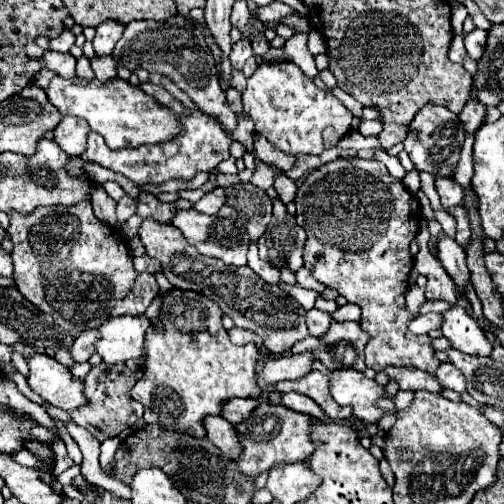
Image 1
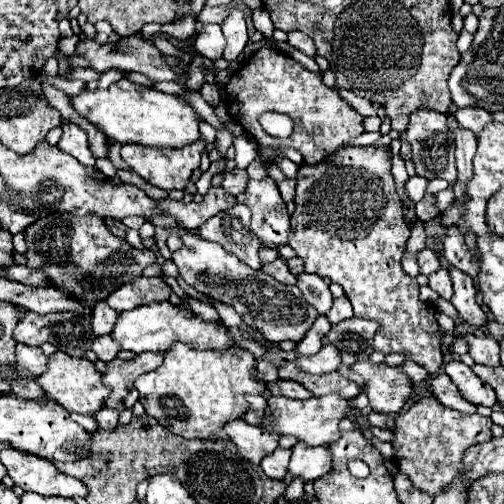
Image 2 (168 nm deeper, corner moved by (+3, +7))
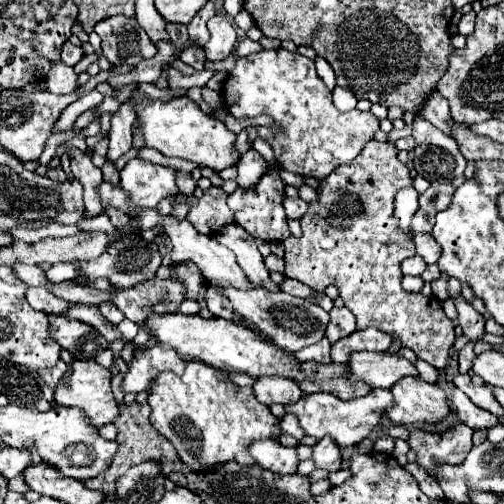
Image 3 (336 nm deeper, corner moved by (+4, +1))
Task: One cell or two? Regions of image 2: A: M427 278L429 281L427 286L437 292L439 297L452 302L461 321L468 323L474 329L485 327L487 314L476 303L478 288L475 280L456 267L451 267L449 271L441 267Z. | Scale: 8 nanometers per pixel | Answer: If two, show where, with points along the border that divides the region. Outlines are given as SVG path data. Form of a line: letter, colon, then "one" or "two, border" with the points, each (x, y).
A: two, border (449, 271), (453, 289), (450, 299)

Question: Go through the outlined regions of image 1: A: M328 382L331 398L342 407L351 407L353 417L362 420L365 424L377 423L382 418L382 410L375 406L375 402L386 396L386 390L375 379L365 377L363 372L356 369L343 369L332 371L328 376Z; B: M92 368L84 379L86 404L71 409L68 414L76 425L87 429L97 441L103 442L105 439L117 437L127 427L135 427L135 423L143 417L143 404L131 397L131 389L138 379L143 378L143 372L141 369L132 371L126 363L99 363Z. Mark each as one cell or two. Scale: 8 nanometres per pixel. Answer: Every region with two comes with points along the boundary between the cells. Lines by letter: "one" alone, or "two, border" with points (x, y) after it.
A: one
B: one

